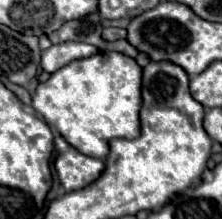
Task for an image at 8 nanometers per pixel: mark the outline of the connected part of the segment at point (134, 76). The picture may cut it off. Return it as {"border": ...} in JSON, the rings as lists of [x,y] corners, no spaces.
{"border":[[[99,52],[53,72],[33,94],[35,112],[75,150],[105,160],[111,138],[139,138],[141,66],[121,52]]]}

